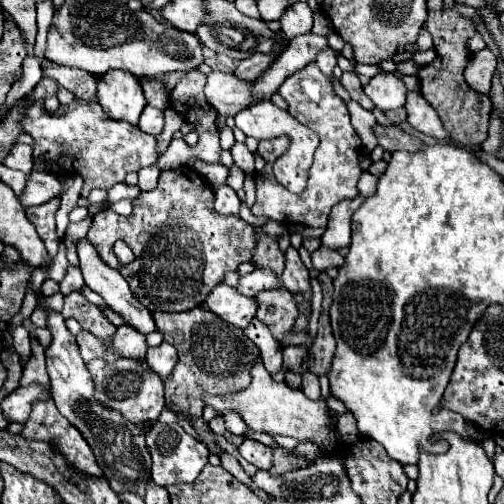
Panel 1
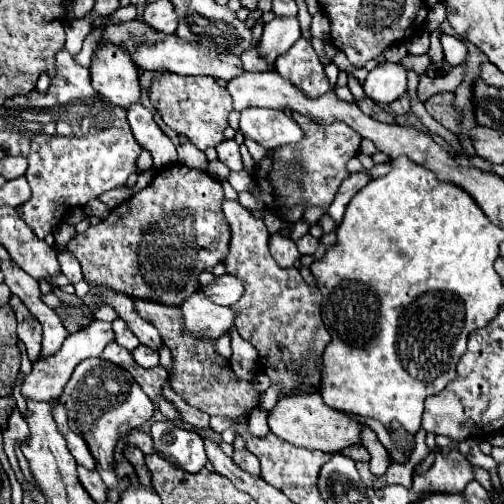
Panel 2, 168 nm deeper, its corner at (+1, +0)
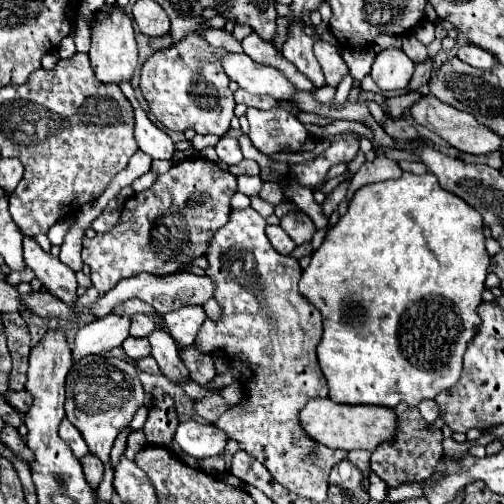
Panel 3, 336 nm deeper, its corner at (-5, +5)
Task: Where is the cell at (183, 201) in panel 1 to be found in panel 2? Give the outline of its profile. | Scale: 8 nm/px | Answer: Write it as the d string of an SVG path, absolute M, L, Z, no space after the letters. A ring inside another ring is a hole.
M175 163L159 171L145 189L115 207L85 235L75 235L67 249L79 259L89 285L179 307L195 293L199 273L221 263L229 251L229 223L225 223L221 209L223 199L219 179Z

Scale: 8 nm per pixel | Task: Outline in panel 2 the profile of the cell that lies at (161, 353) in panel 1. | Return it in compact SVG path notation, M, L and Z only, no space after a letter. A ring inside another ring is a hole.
M145 345L135 347L135 349L131 351L131 355L133 355L135 363L141 365L141 367L145 367L145 369L159 365L159 353L157 353L157 351L149 351L149 347L145 347Z

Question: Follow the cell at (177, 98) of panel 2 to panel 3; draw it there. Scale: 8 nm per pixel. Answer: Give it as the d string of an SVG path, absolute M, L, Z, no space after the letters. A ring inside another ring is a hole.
M187 36L167 50L155 52L141 68L141 92L151 112L163 126L175 132L193 128L197 134L225 136L235 116L235 100L229 78L221 62L213 58L215 50L199 36Z

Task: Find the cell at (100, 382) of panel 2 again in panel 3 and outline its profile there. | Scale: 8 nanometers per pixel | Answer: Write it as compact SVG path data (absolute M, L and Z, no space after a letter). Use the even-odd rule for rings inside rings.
M89 356L73 364L67 374L65 392L65 412L69 422L77 426L91 454L95 454L103 464L107 464L117 434L129 426L141 406L147 406L147 392L137 376L137 368L121 358Z

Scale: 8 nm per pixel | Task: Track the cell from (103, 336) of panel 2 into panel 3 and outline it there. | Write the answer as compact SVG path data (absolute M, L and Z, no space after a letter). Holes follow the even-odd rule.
M107 314L107 318L99 318L85 324L75 336L71 352L73 360L79 362L89 354L103 354L121 346L129 336L129 324L131 318L119 314Z

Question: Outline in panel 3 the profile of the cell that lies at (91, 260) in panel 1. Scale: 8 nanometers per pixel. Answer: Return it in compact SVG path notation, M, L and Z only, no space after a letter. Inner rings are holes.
M155 328L151 336L147 336L147 340L151 342L151 348L153 348L151 356L157 360L163 376L167 376L171 382L181 382L183 378L189 376L183 362L179 362L175 340L165 330Z

